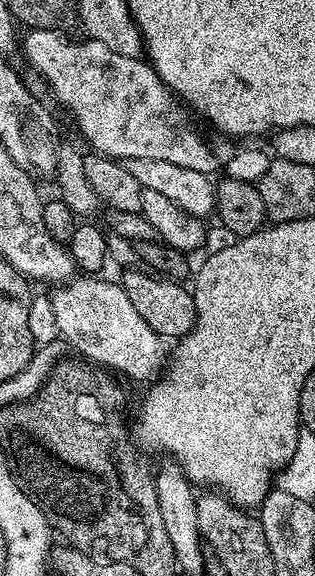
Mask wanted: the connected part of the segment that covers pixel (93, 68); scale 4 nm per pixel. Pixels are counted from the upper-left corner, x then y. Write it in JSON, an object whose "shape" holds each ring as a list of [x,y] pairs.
{"shape":[[[27,29],[25,34],[26,39],[21,39],[20,46],[24,54],[26,50],[27,60],[34,65],[35,72],[50,85],[55,100],[74,117],[74,122],[78,125],[79,132],[86,137],[86,142],[90,145],[87,147],[91,151],[119,160],[166,160],[181,168],[190,168],[209,176],[214,174],[213,170],[221,171],[225,167],[232,153],[231,147],[213,146],[202,139],[201,132],[194,127],[195,119],[191,111],[162,83],[149,61],[141,57],[120,56],[120,52],[112,52],[108,44],[100,44],[91,38],[81,40],[82,42],[69,42],[68,39],[61,38],[57,29]]]}

